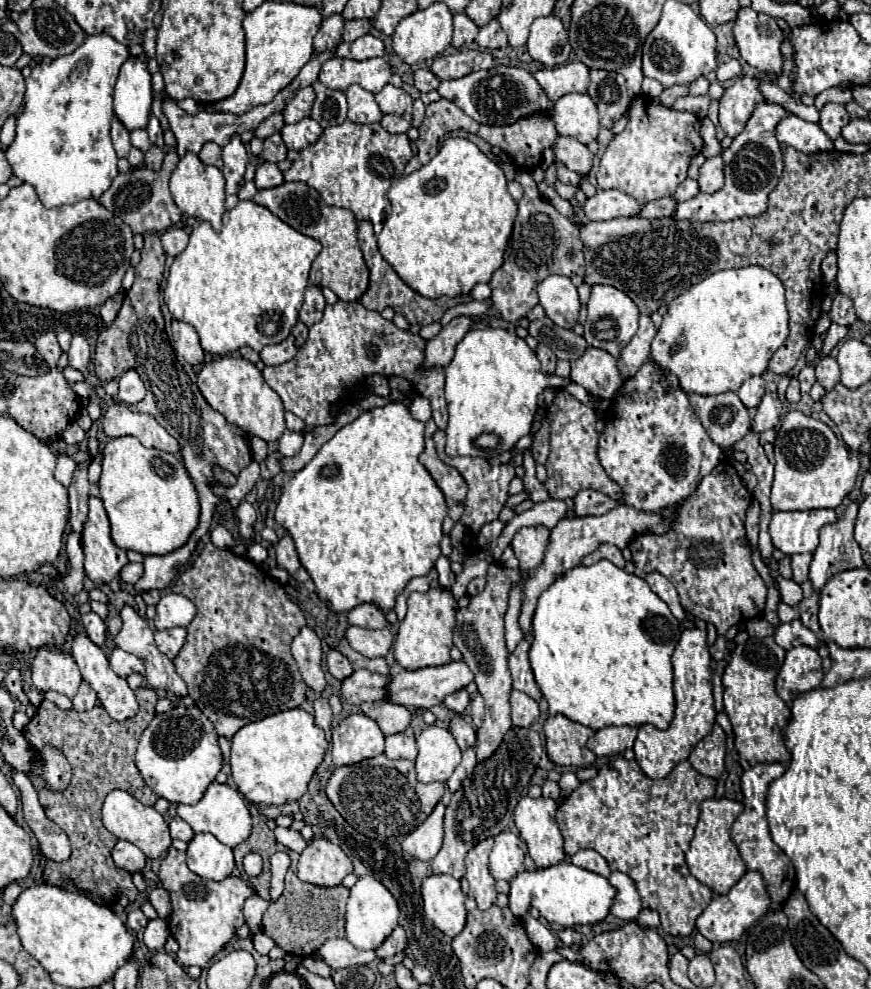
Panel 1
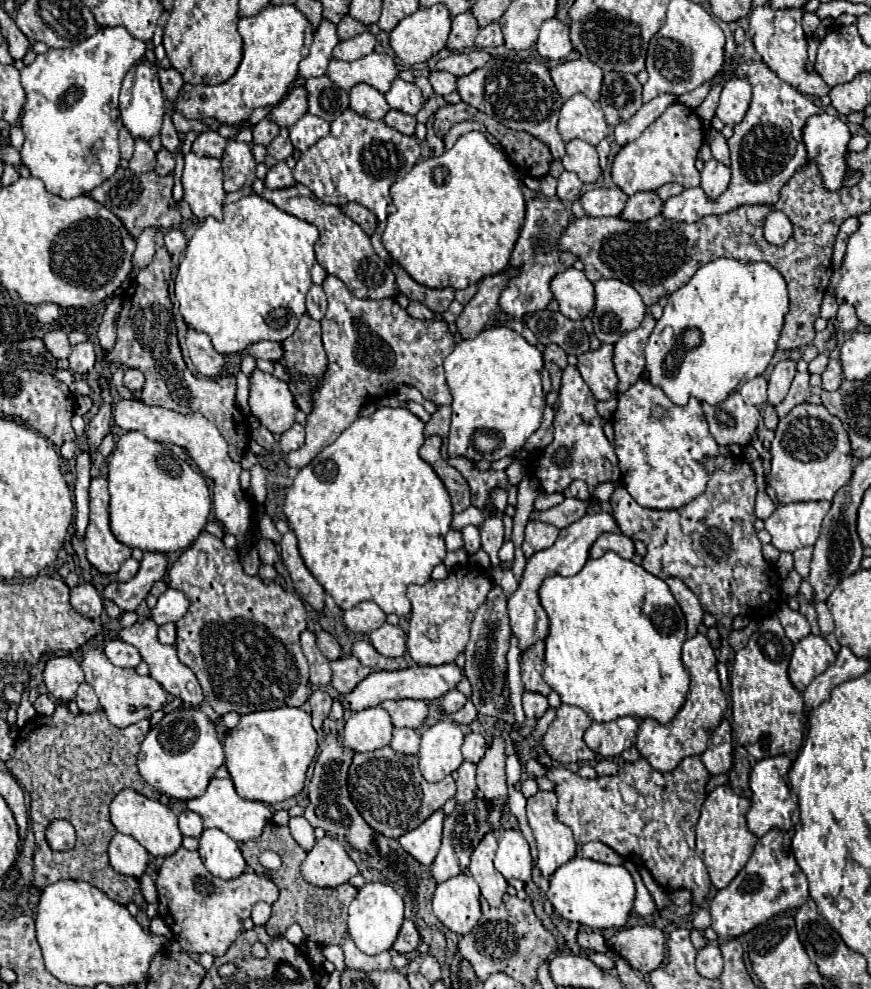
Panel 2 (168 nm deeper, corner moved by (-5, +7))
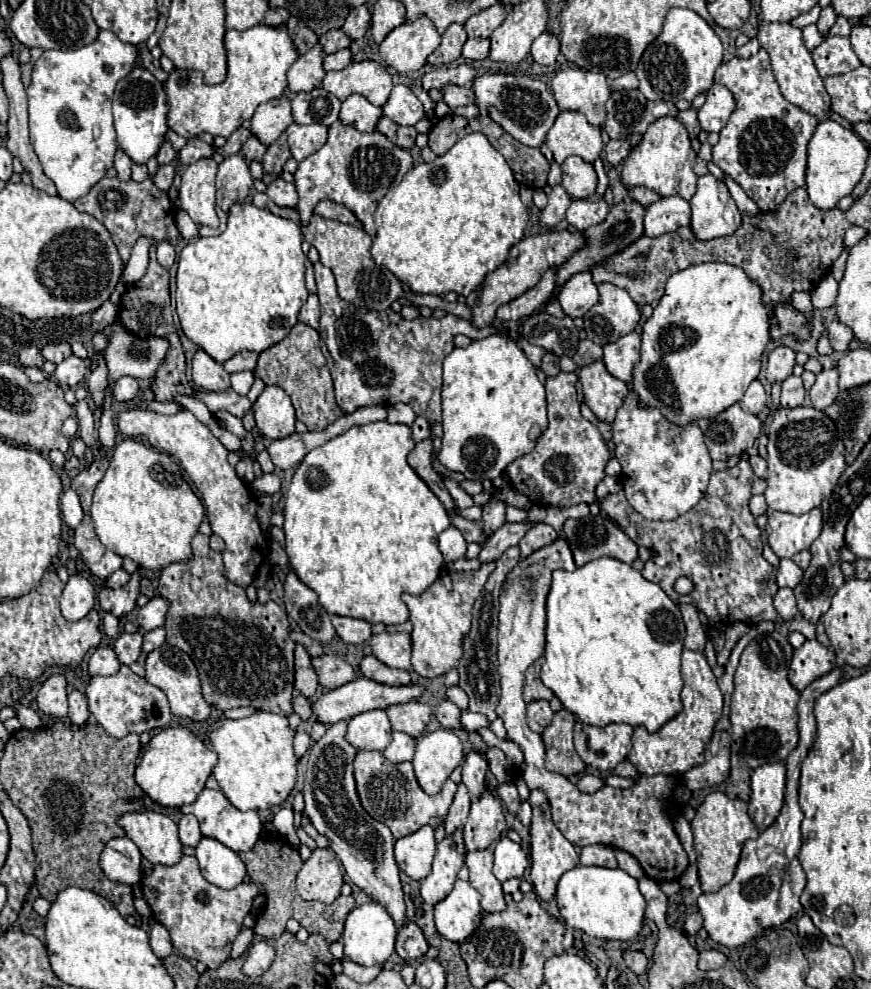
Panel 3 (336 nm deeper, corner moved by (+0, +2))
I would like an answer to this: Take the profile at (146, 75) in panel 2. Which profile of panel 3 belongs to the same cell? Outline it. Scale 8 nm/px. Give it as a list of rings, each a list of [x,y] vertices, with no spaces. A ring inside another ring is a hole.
[[[135,67],[127,77],[123,77],[113,95],[113,117],[117,129],[117,143],[119,147],[131,157],[133,163],[147,165],[151,157],[157,155],[159,147],[165,141],[167,133],[167,113],[169,103],[163,89],[163,83],[157,81],[147,69]]]

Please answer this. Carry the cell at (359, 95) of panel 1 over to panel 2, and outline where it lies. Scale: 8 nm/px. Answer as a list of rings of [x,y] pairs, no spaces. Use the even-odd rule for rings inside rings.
[[[356,84],[350,90],[350,108],[372,120],[382,120],[390,110],[384,94],[370,84]]]

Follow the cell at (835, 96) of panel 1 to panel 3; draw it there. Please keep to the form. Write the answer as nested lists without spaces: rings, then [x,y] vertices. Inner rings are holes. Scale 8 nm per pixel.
[[[763,23],[759,27],[757,39],[761,41],[761,47],[767,49],[771,57],[771,67],[773,67],[773,73],[777,77],[783,97],[791,101],[795,107],[817,117],[817,121],[827,121],[831,115],[831,97],[823,85],[823,79],[819,77],[815,69],[811,53],[803,45],[801,29],[793,27],[791,23]]]

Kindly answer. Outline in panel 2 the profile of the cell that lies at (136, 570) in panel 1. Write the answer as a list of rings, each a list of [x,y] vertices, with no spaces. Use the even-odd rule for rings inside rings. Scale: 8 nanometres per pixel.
[[[128,558],[128,560],[124,560],[124,564],[122,564],[120,570],[118,570],[118,578],[120,578],[122,582],[132,580],[132,578],[138,574],[138,568],[140,568],[140,562],[134,560],[134,558]]]

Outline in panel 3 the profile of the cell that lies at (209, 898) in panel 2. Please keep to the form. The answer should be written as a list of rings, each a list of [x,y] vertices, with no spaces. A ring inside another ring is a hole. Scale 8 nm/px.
[[[183,857],[171,867],[155,865],[153,873],[141,881],[141,889],[159,923],[171,933],[173,947],[187,959],[203,961],[209,969],[217,969],[229,957],[243,919],[251,911],[253,899],[259,895],[259,887],[251,881],[231,891],[211,885],[201,875],[195,857]]]

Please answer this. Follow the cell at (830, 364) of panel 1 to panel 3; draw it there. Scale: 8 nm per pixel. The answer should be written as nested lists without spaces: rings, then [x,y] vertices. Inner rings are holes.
[[[829,369],[829,371],[821,371],[817,375],[815,385],[809,389],[809,399],[813,403],[815,409],[825,411],[829,405],[835,403],[837,395],[839,395],[839,387],[837,387],[837,369]]]

